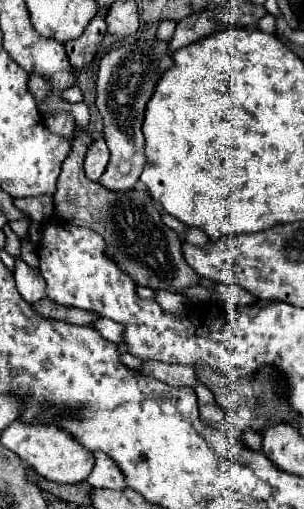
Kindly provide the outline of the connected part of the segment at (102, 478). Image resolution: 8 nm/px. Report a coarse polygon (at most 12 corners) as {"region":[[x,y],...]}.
{"region":[[96,451],[96,465],[86,483],[92,487],[126,489],[118,465]]}

